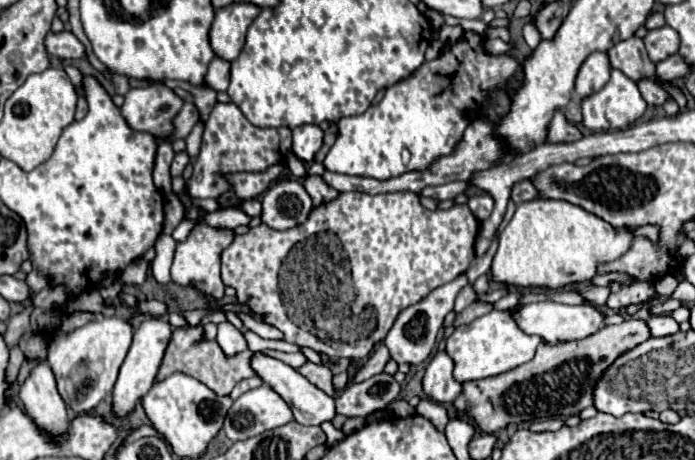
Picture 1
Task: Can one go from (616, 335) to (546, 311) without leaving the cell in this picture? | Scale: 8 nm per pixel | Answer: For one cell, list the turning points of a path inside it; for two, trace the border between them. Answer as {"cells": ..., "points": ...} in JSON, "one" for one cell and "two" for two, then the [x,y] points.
{"cells":"two","points":[[541,341],[548,344],[559,344],[583,340],[599,332],[603,325]]}

